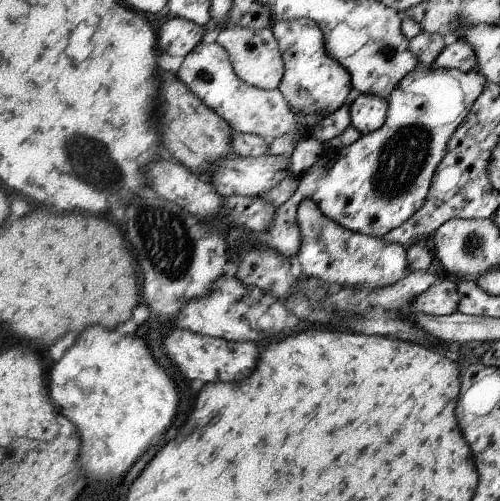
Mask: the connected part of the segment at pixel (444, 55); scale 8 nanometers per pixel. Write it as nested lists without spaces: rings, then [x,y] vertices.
[[[455,38],[444,47],[431,67],[456,69],[462,72],[477,70],[474,48],[467,38]]]

